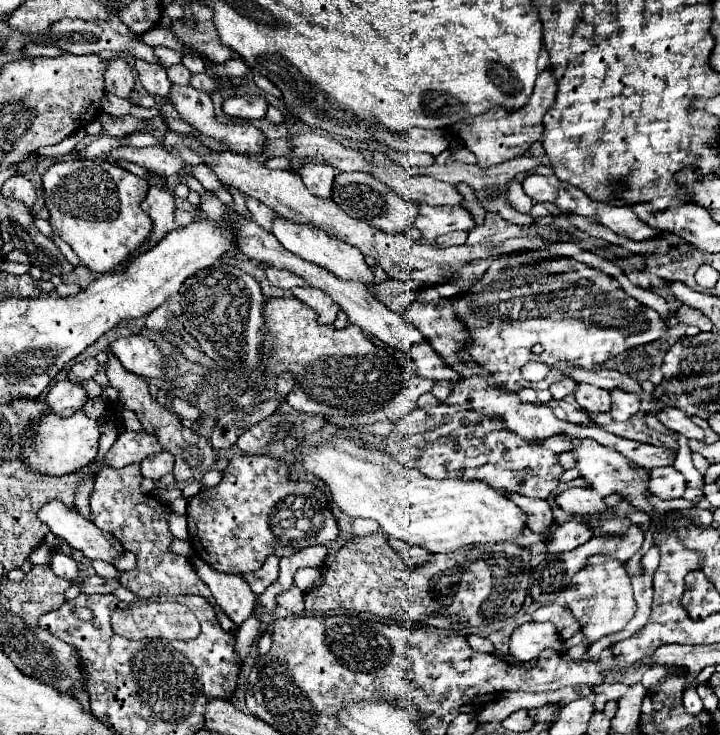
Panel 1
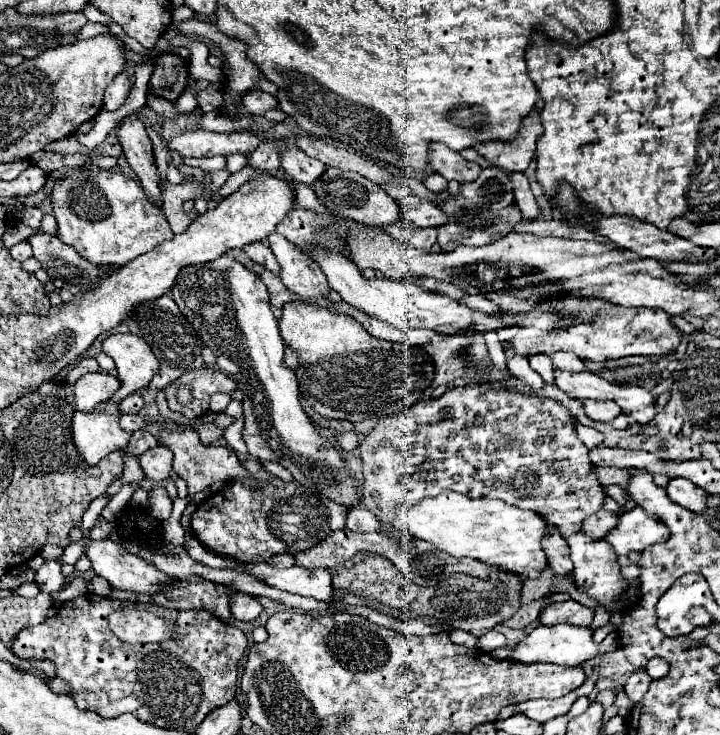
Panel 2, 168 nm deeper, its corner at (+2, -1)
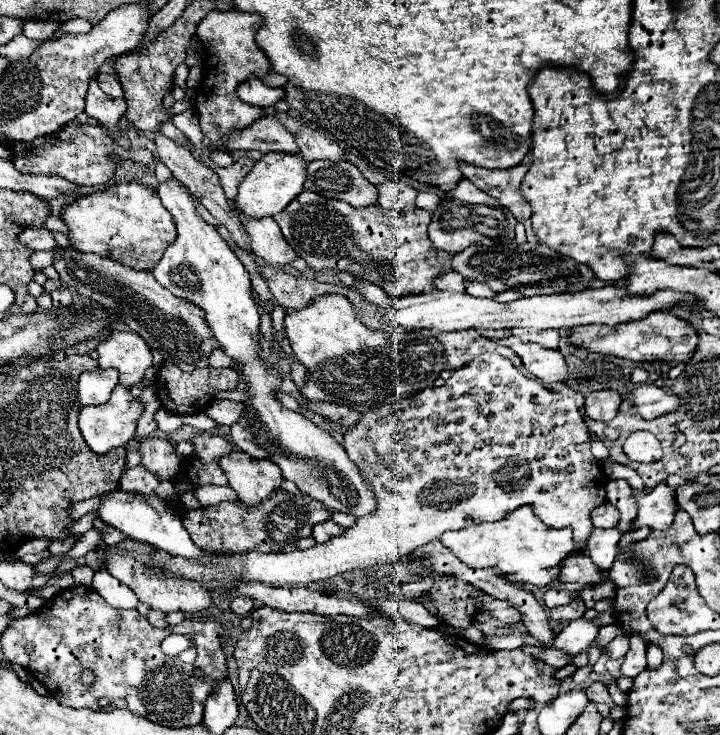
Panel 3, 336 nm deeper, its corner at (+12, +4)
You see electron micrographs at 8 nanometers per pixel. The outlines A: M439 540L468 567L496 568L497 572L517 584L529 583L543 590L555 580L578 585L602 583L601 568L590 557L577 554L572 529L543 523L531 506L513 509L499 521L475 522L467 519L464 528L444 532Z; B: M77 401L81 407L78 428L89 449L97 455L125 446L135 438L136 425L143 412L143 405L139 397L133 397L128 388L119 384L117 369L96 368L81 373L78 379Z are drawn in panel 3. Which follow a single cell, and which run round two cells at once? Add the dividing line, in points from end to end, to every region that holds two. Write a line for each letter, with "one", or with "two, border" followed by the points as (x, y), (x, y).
A: two, border (576, 554), (568, 554), (562, 560), (558, 567), (557, 579)
B: two, border (118, 383), (104, 402), (81, 408)

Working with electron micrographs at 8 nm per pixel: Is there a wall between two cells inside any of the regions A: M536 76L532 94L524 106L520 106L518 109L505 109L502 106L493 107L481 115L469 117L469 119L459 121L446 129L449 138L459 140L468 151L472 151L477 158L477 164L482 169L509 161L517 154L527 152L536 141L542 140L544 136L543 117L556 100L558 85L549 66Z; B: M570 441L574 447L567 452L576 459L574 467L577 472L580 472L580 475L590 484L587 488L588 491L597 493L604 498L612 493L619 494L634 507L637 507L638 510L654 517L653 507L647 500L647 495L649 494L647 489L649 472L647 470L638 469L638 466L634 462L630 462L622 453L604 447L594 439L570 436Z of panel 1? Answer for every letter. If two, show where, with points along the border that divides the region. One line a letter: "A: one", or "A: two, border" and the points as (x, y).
A: one
B: one

